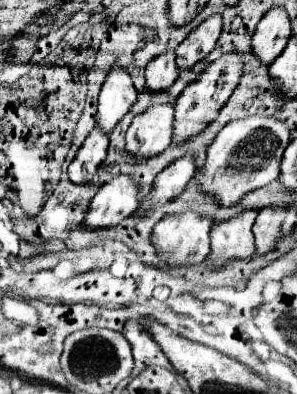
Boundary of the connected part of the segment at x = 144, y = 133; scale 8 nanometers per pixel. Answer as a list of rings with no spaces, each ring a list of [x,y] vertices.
[[[173,104],[153,106],[145,114],[133,118],[127,130],[125,152],[135,160],[149,160],[159,156],[171,144]]]

